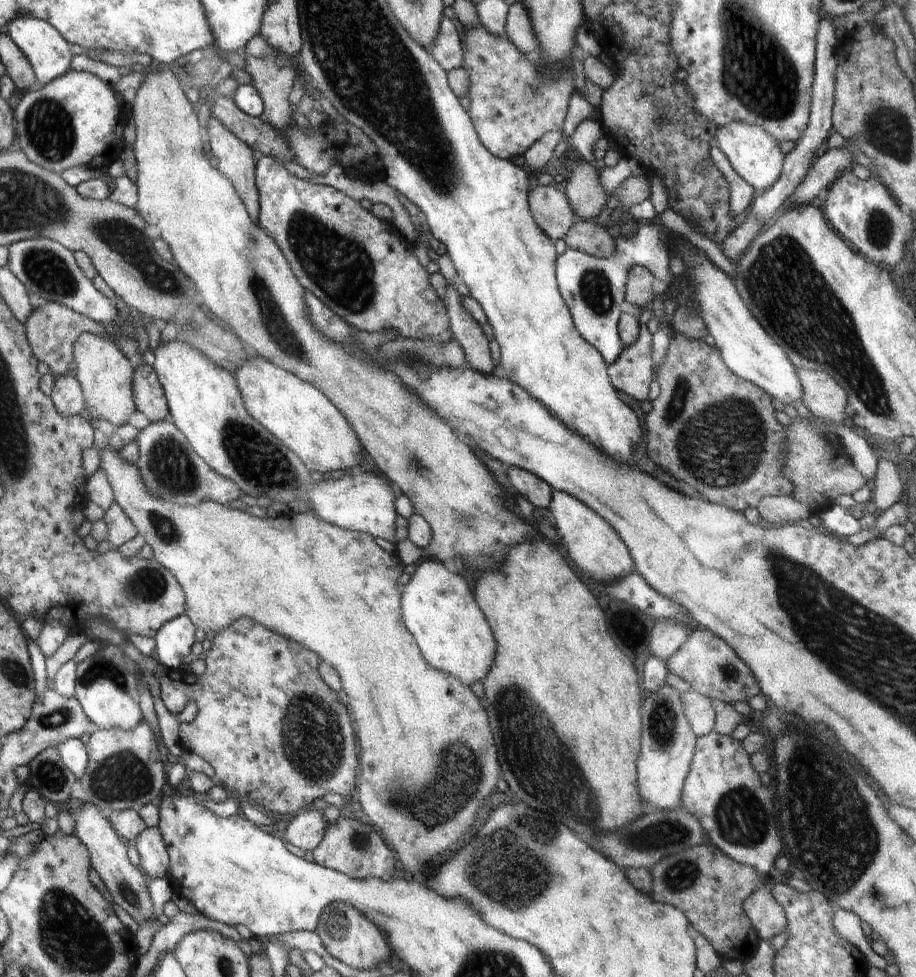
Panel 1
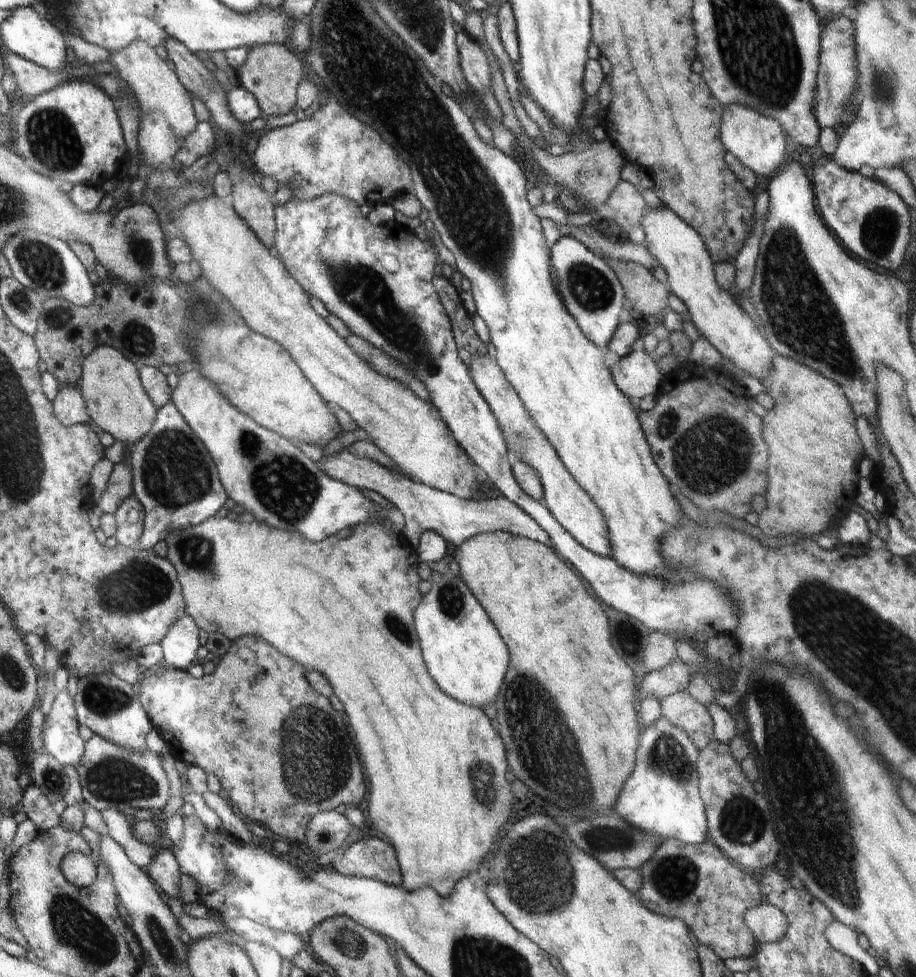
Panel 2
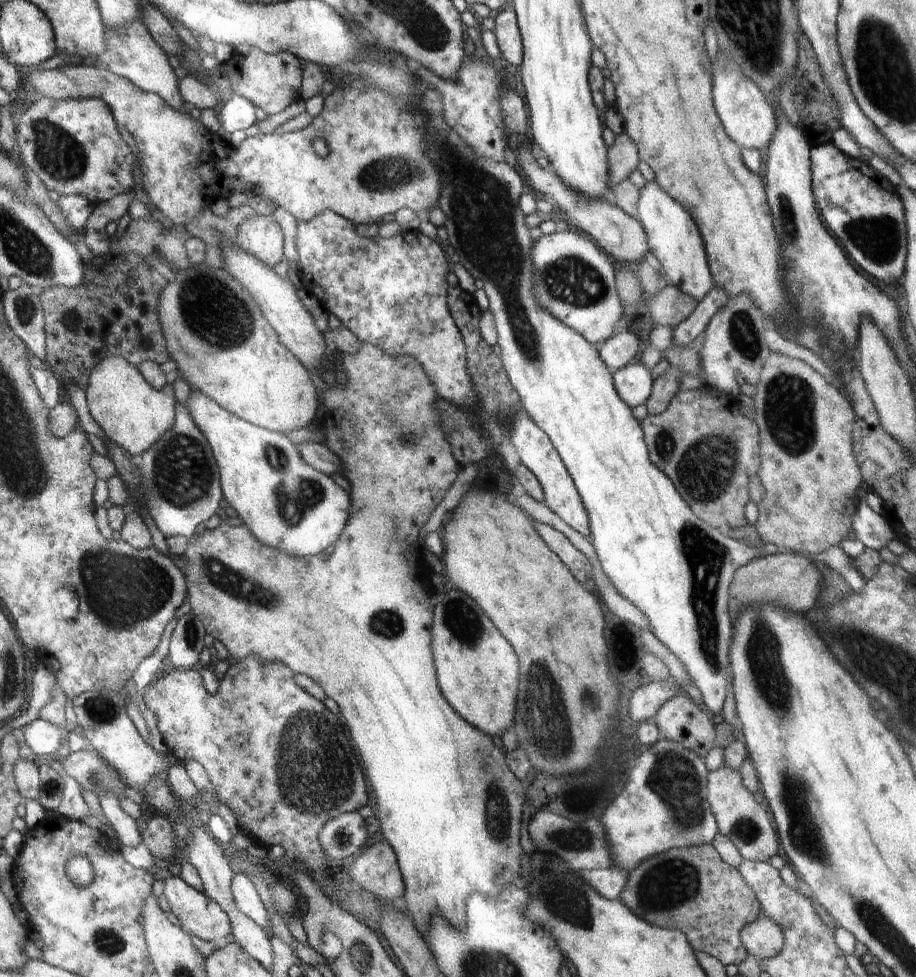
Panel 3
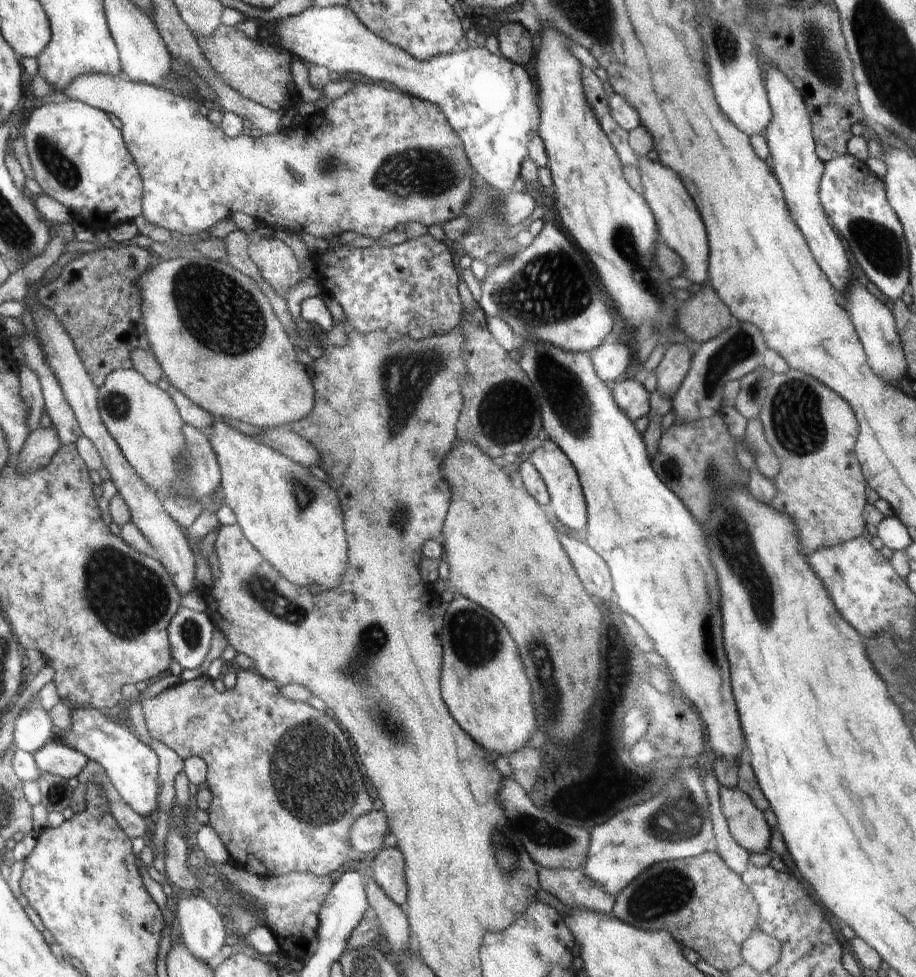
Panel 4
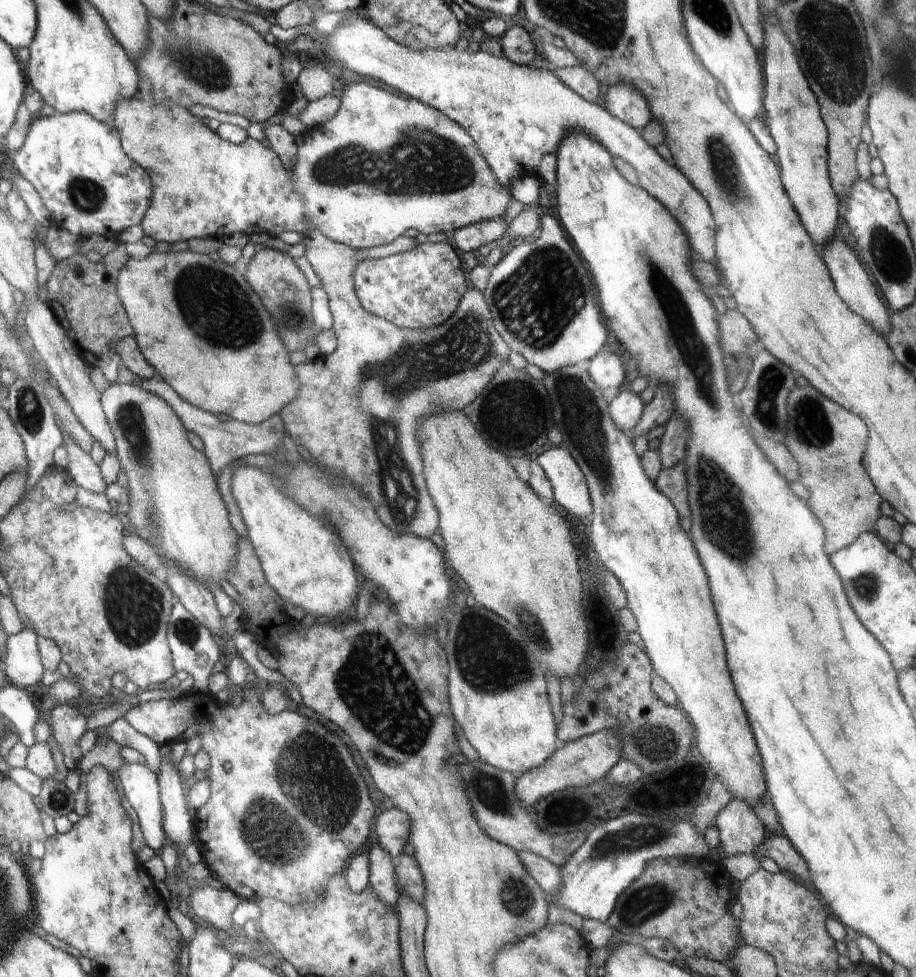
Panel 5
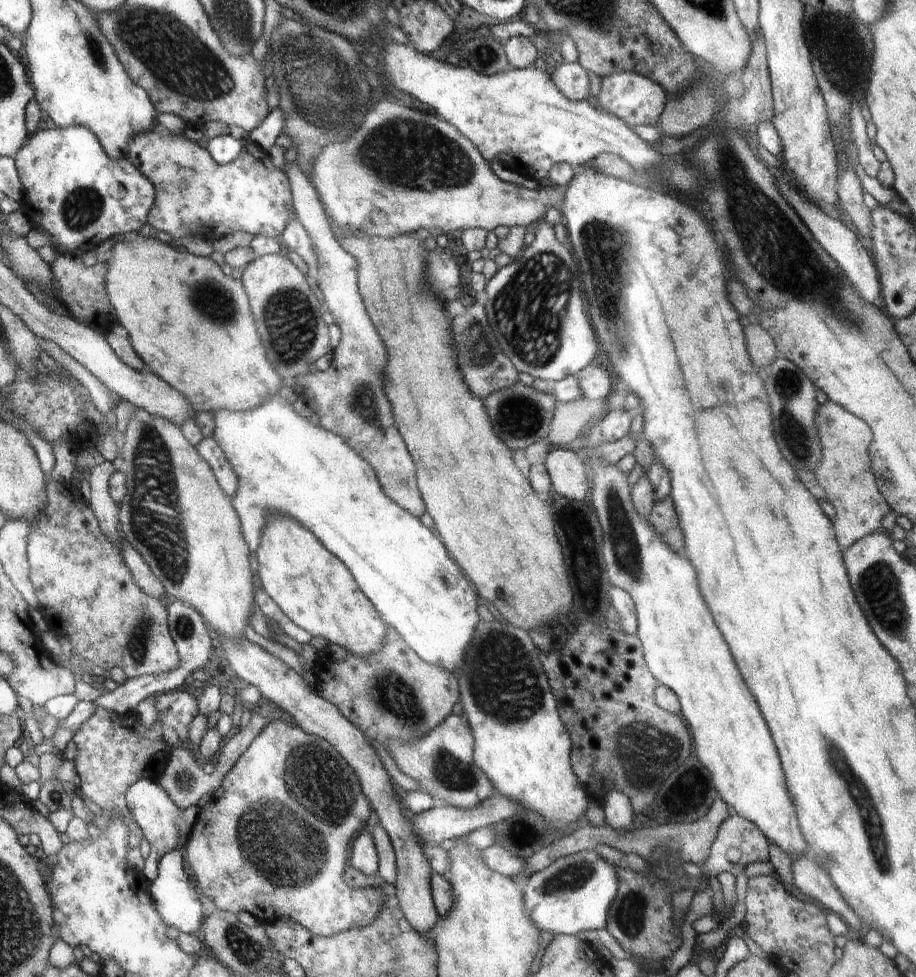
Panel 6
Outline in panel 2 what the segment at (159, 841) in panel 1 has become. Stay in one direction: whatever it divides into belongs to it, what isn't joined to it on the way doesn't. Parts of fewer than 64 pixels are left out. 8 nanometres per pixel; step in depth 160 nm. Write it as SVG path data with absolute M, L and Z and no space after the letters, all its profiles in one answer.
M158 845L158 852L152 858L148 866L148 876L160 885L162 891L168 899L181 900L180 898L180 875L178 858L166 845Z

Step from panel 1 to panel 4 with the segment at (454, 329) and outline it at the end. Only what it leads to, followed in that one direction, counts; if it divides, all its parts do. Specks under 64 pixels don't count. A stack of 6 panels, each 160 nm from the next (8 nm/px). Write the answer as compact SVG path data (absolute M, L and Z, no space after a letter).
M541 436L532 448L532 464L540 472L541 479L546 482L546 488L550 492L550 506L558 520L566 524L572 530L584 530L587 526L587 504L580 484L580 479L573 464L562 449L550 438Z

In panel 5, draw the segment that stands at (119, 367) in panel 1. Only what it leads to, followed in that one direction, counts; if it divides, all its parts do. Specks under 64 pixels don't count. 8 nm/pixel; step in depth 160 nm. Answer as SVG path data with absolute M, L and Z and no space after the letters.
M111 384L101 394L101 406L115 439L121 471L128 477L130 512L125 519L132 524L132 533L144 538L161 560L176 564L198 582L208 585L208 580L212 580L220 587L222 582L229 582L228 578L237 572L236 552L239 552L240 537L228 520L228 510L218 491L214 470L206 454L188 442L179 414L162 397L134 384Z

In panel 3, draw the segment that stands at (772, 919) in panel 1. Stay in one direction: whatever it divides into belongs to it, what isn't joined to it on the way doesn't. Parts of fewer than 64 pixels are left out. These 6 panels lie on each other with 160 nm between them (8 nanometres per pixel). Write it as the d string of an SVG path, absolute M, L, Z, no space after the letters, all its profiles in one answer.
M764 914L742 928L741 939L749 954L759 959L775 957L784 944L780 925Z

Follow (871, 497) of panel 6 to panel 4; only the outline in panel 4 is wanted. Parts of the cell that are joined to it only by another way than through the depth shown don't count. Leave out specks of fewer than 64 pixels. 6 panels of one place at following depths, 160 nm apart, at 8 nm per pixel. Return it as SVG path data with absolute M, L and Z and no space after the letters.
M789 369L785 374L772 375L765 390L760 412L759 419L766 432L768 444L780 460L780 474L776 476L778 494L770 504L776 510L786 512L794 518L802 536L802 552L812 554L818 548L828 548L850 539L867 536L863 515L867 503L864 496L867 484L854 452L858 420L852 408L818 380L810 378L802 371Z

